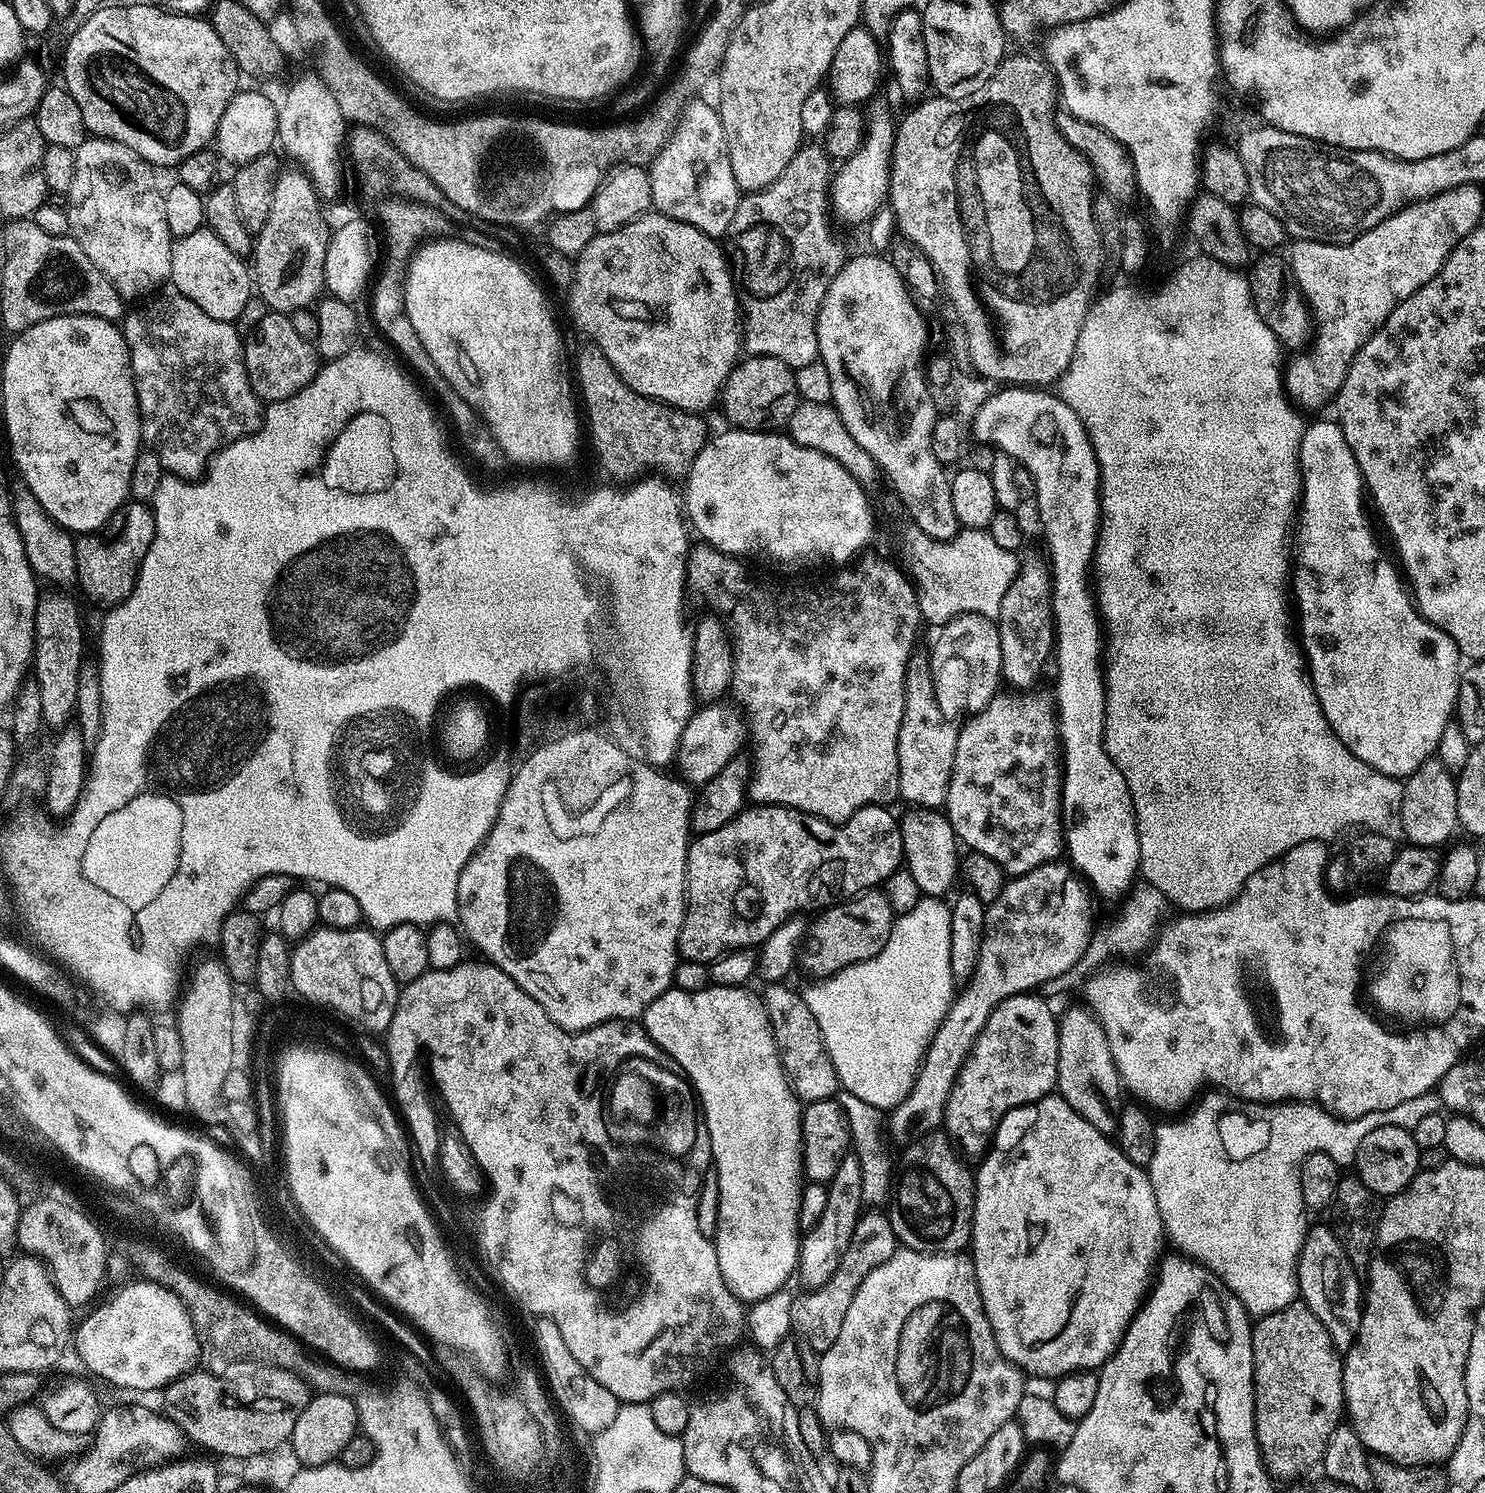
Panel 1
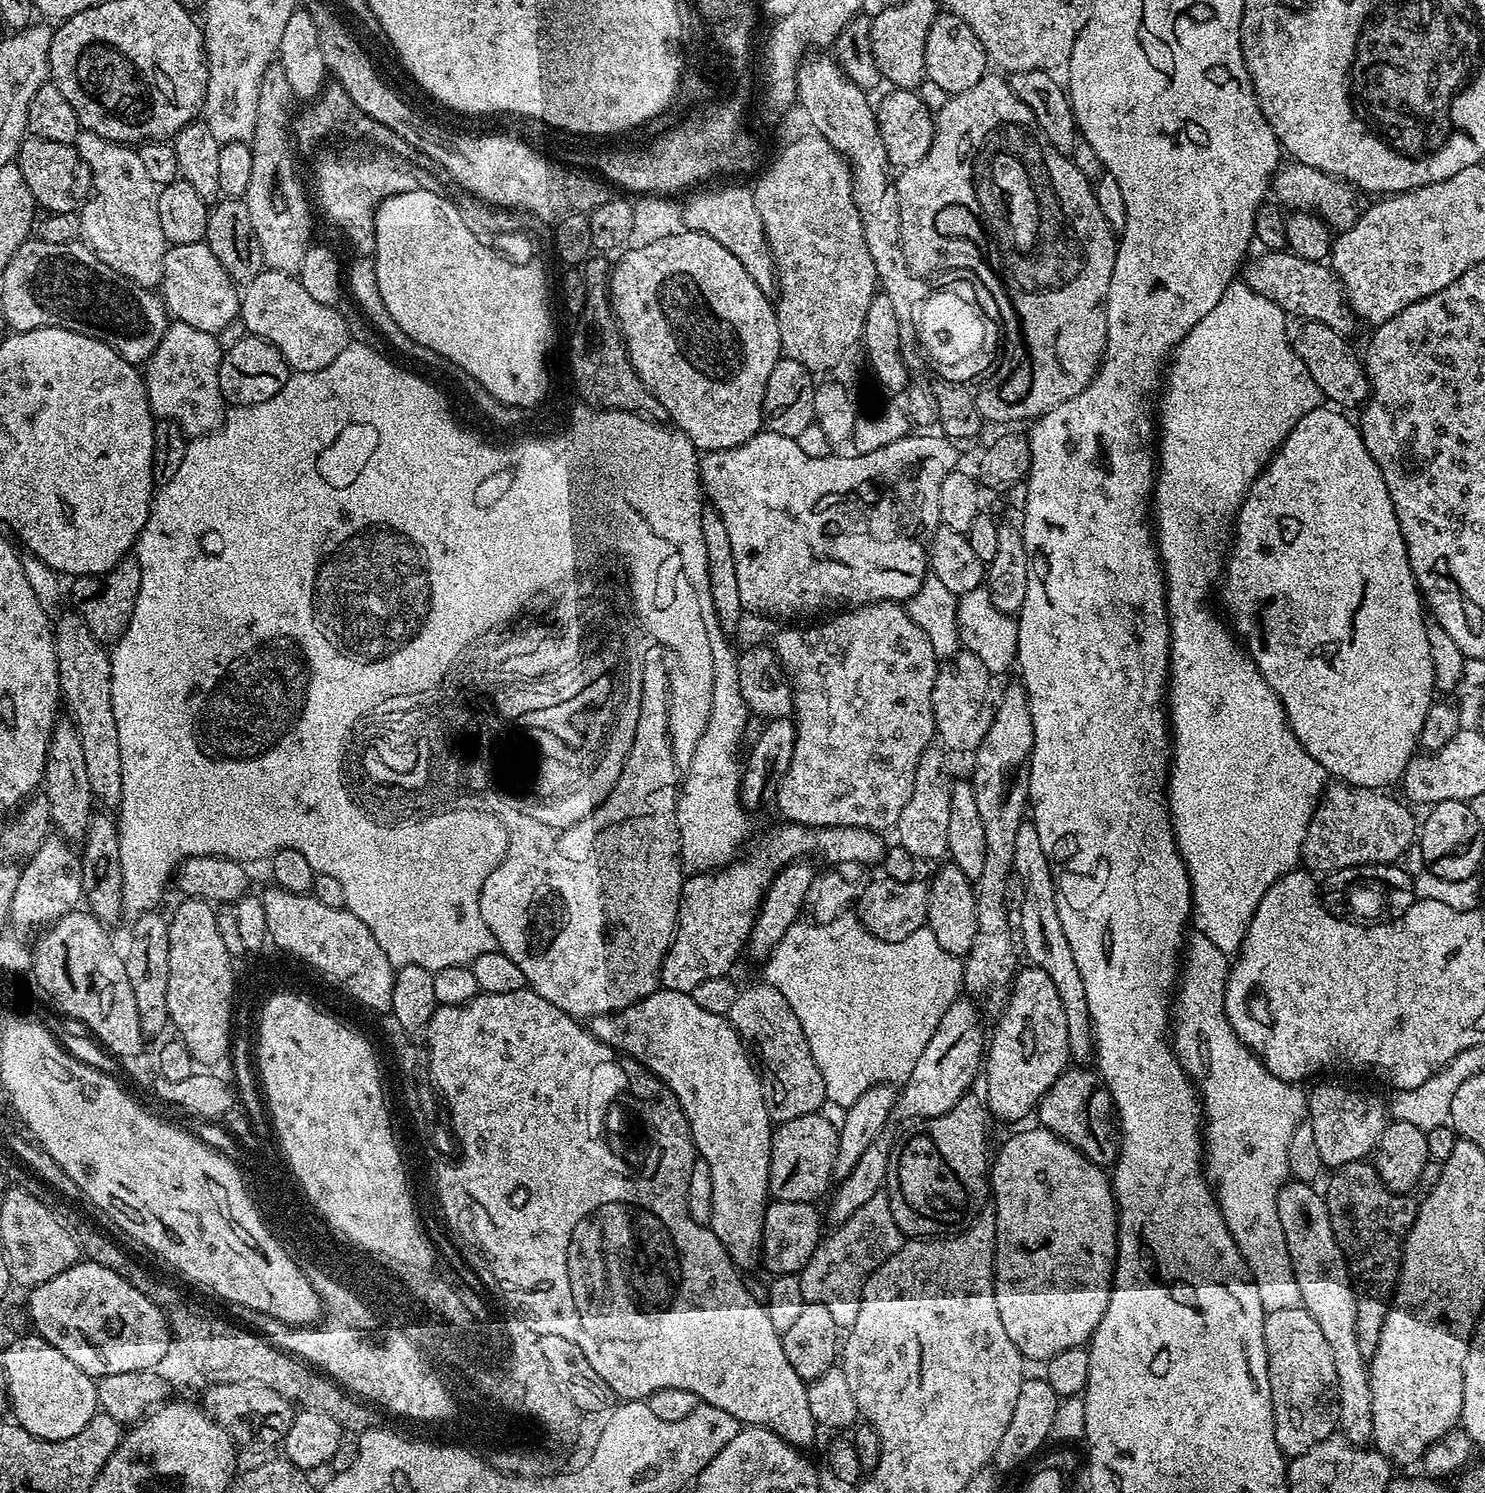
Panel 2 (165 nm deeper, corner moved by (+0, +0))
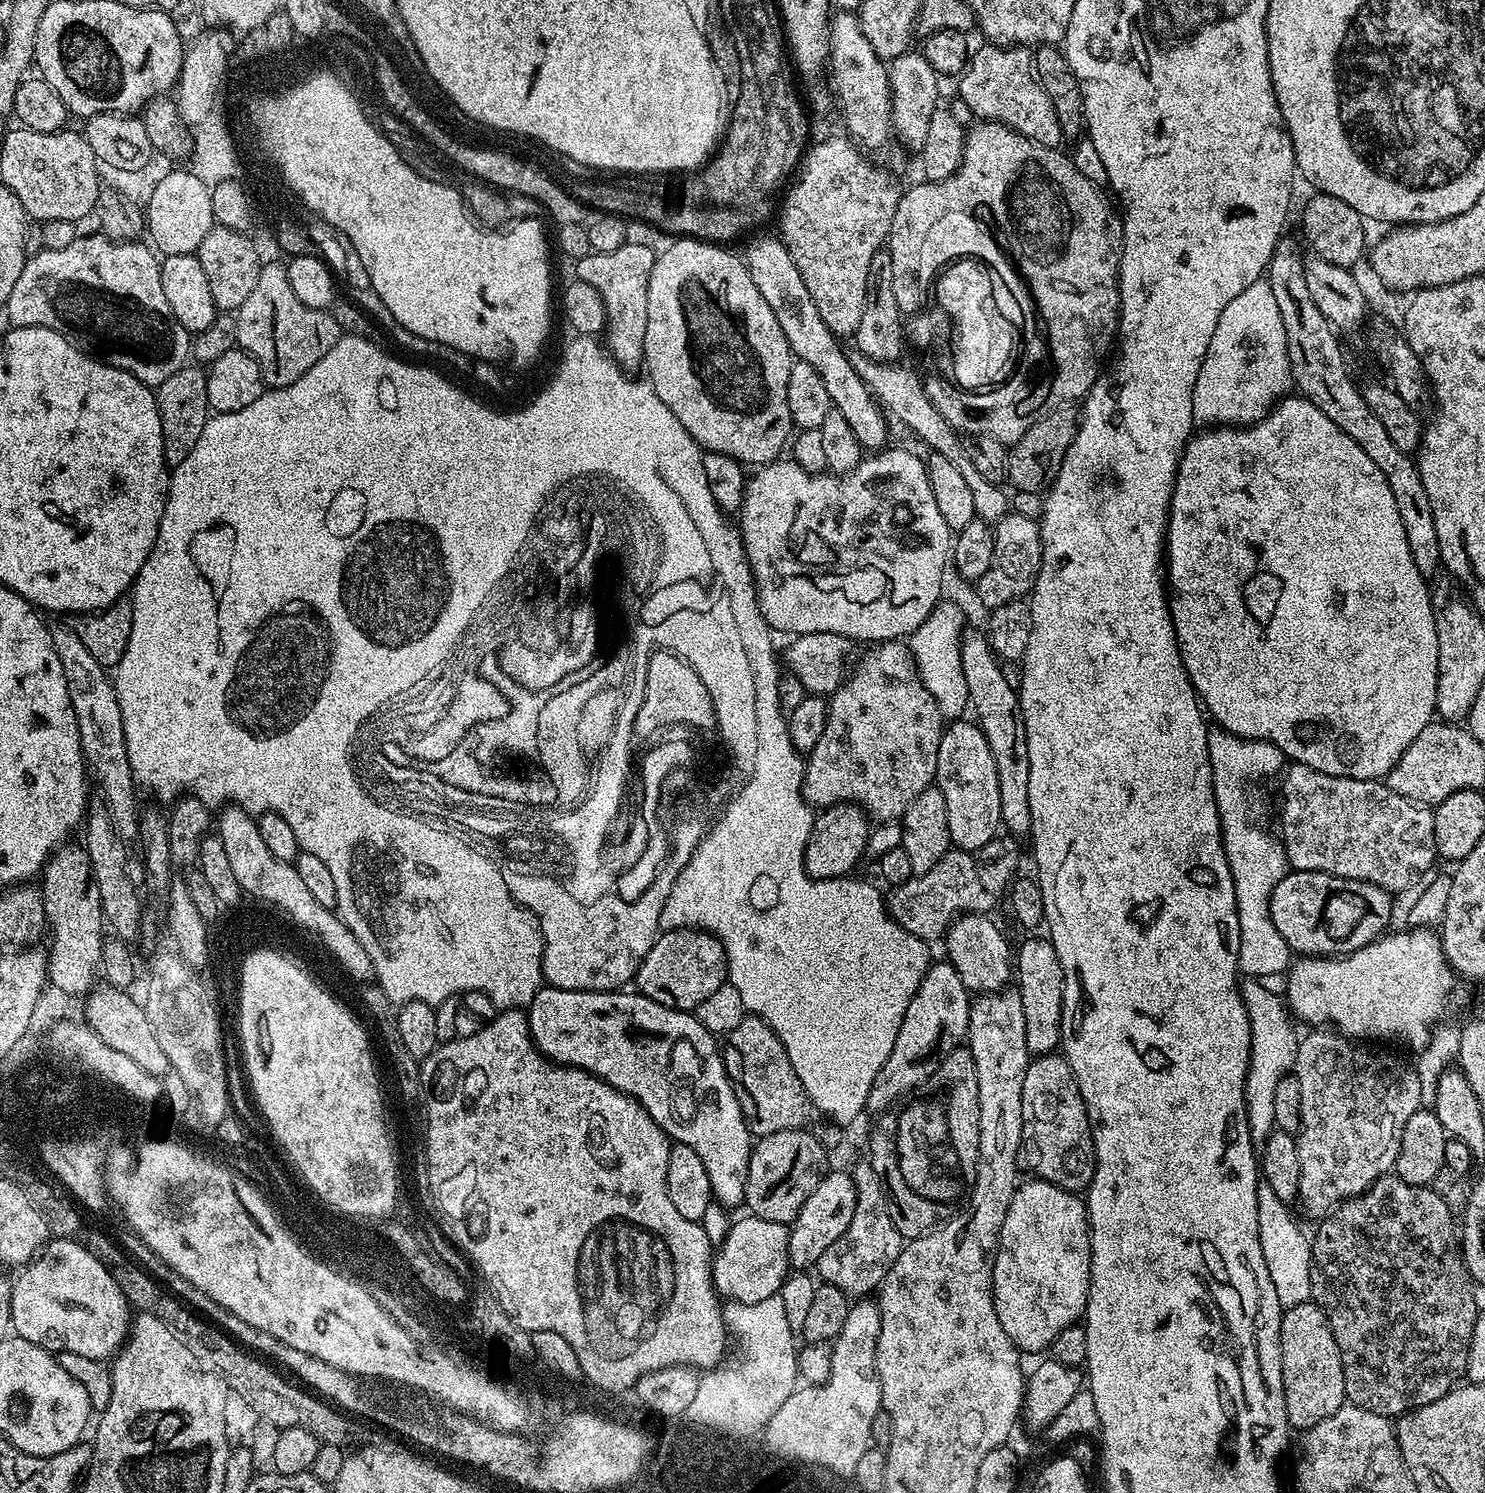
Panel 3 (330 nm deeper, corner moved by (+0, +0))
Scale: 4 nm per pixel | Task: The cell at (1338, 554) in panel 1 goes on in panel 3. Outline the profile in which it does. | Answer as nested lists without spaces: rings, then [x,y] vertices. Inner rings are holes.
[[[1299,394],[1289,395],[1280,401],[1268,415],[1247,426],[1212,426],[1200,430],[1189,439],[1180,456],[1180,465],[1176,471],[1176,485],[1172,491],[1172,508],[1168,511],[1168,535],[1166,537],[1166,591],[1168,593],[1168,608],[1172,612],[1172,621],[1176,631],[1176,641],[1180,647],[1180,656],[1184,660],[1184,669],[1188,672],[1199,699],[1206,709],[1207,715],[1213,721],[1217,720],[1223,731],[1231,732],[1234,736],[1242,736],[1245,740],[1269,740],[1274,746],[1284,751],[1289,761],[1305,764],[1314,770],[1322,770],[1327,776],[1345,776],[1359,780],[1380,780],[1387,777],[1388,771],[1396,765],[1398,758],[1422,734],[1427,724],[1433,723],[1436,711],[1436,687],[1438,686],[1438,630],[1434,622],[1432,609],[1432,594],[1429,581],[1414,566],[1414,558],[1410,555],[1410,546],[1406,546],[1406,530],[1402,527],[1402,518],[1398,515],[1398,506],[1394,503],[1394,494],[1390,490],[1390,482],[1386,482],[1386,474],[1374,466],[1374,461],[1366,455],[1366,450],[1350,438],[1318,406],[1314,406]]]

